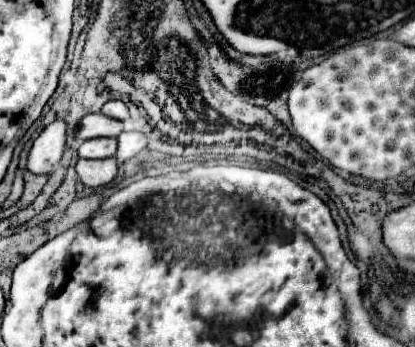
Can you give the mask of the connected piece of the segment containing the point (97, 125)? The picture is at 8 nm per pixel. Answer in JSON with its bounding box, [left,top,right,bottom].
[74,114,122,140]

